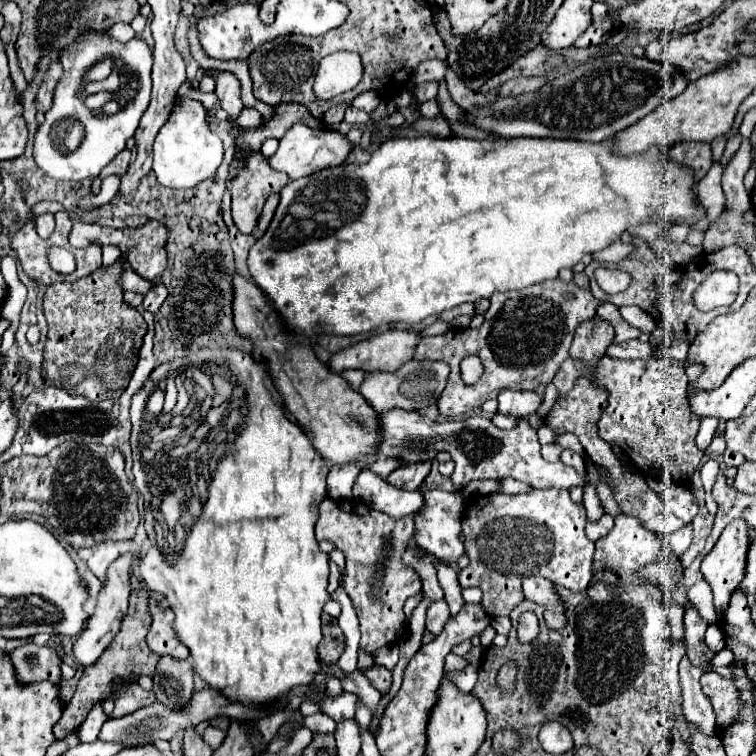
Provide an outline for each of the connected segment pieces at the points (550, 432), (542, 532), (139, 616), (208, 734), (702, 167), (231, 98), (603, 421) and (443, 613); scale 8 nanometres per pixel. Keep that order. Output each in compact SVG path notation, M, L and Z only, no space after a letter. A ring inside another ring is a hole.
M541 417L541 427L539 427L539 441L541 441L541 445L545 445L545 443L553 443L559 435L561 435L561 433L555 431L555 429L551 429L551 427L545 423L545 419Z
M531 489L527 493L519 493L519 495L475 495L473 499L469 499L467 503L467 511L463 515L463 535L465 535L465 553L469 555L471 563L459 571L459 585L461 587L481 587L483 591L483 607L487 611L489 617L499 617L499 615L509 615L525 597L523 597L523 591L521 591L521 581L525 577L531 577L531 575L541 575L545 579L549 579L551 583L555 585L561 585L573 593L583 593L587 591L589 583L591 583L591 559L589 557L589 551L593 551L593 541L589 541L587 535L583 535L583 529L585 529L585 523L587 523L587 515L585 515L585 505L579 505L575 501L571 501L569 493L567 491L561 491L561 489ZM577 563L583 563L583 567L579 569Z
M139 589L133 591L129 597L129 611L123 617L123 623L119 627L119 633L115 635L115 639L111 641L111 647L107 647L107 651L95 661L95 665L87 667L79 679L79 687L73 695L73 699L65 705L63 709L63 717L55 723L53 733L57 739L65 737L67 733L75 731L87 717L87 713L91 711L91 707L97 701L105 701L105 699L117 699L121 697L131 683L139 681L139 675L149 675L155 677L157 671L157 663L159 663L159 655L155 655L149 647L147 647L147 631L151 627L151 613L147 611L147 599L149 599L149 591L147 589Z
M207 727L205 731L203 731L203 739L207 741L207 743L211 743L211 747L213 749L217 749L221 743L223 743L223 739L225 739L225 731L223 729L219 729L219 727Z
M675 143L669 149L669 159L693 167L697 171L695 173L697 179L701 179L709 171L711 161L713 161L711 145L707 145L707 143Z
M219 71L217 75L213 75L213 79L215 79L215 93L217 93L219 101L221 101L221 107L231 115L231 123L235 125L235 133L237 133L239 127L235 123L235 117L243 109L239 79L229 71Z
M605 355L597 367L586 369L581 361L573 361L569 357L553 379L559 396L569 393L579 375L586 371L597 385L603 385L609 391L609 405L597 423L599 435L607 443L619 445L629 465L637 467L635 471L645 479L661 483L669 481L673 485L689 483L703 459L703 451L695 445L699 419L691 415L691 407L685 397L687 375L683 365L673 365L663 358L623 361Z
M441 599L441 601L435 601L427 607L427 621L425 621L425 627L427 631L439 635L445 621L449 619L449 605Z

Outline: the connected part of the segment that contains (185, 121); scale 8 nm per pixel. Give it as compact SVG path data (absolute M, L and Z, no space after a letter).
M179 97L171 119L159 129L159 135L153 143L153 171L157 181L171 189L191 189L197 183L215 175L217 167L223 161L223 143L209 131L205 123L205 107L201 101Z

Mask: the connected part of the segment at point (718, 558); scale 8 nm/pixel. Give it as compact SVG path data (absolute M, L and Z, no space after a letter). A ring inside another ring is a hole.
M733 519L721 533L719 541L715 543L715 547L705 555L703 563L701 563L701 573L707 579L707 583L713 589L715 595L715 609L717 609L717 621L721 621L723 611L727 609L729 597L731 593L739 587L739 583L743 581L745 575L745 567L747 567L747 547L751 545L751 537L749 537L749 525L745 519Z

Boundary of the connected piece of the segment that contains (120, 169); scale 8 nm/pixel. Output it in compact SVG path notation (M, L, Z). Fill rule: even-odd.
M123 149L107 167L103 167L103 171L99 173L99 177L107 177L107 175L123 175L129 167L129 159L131 159L131 151Z

